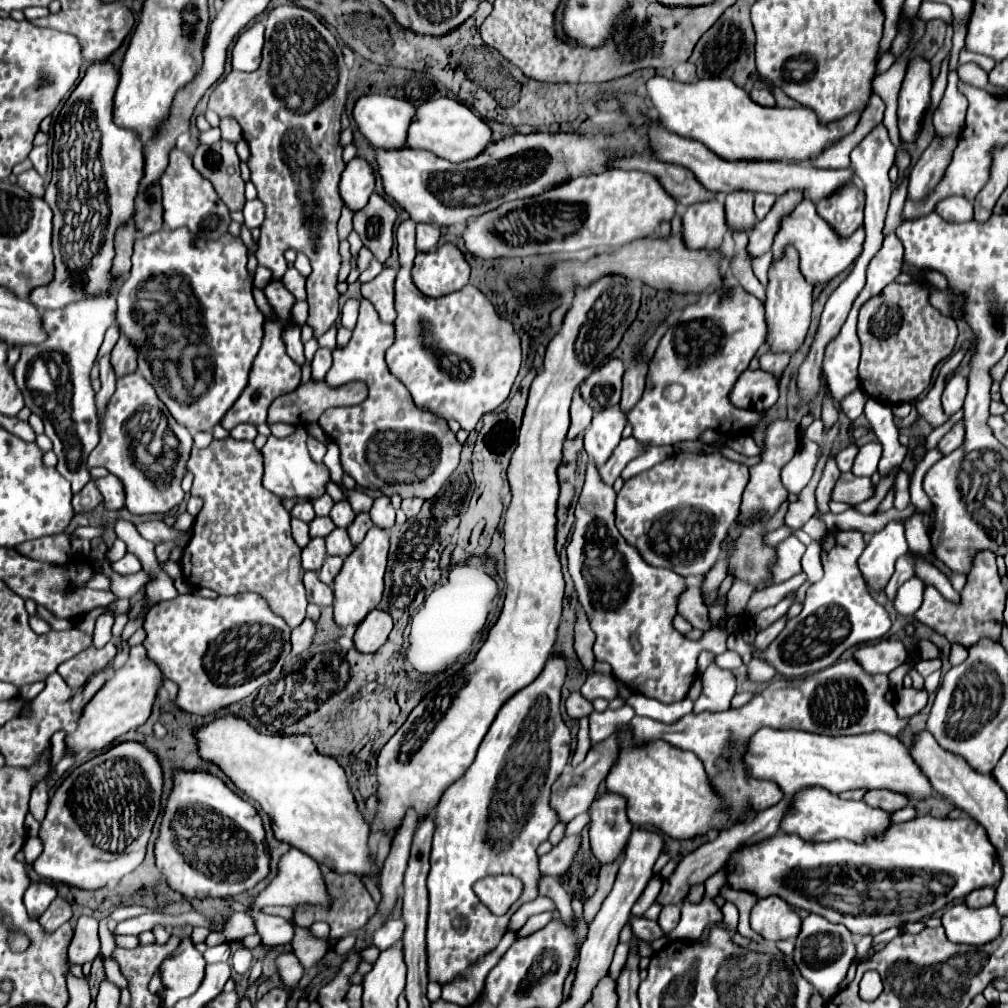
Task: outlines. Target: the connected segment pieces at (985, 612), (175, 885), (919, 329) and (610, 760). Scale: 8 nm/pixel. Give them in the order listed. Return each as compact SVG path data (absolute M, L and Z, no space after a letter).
M980 550L972 560L970 572L966 574L966 584L962 588L962 600L958 604L954 604L954 602L946 600L934 586L926 586L924 602L918 608L918 612L914 614L914 618L916 618L916 622L926 624L926 626L934 628L936 632L944 634L952 644L962 644L966 648L978 644L982 638L1000 642L1004 598L1006 598L1006 590L998 576L996 556L992 552Z
M174 772L174 786L166 800L160 820L160 832L154 842L156 866L164 874L166 884L184 898L224 898L238 896L254 888L268 876L270 852L258 812L250 802L236 796L220 778L210 772Z
M888 284L878 296L870 298L862 308L858 316L858 338L862 344L862 358L860 358L860 388L872 398L882 404L910 404L914 402L930 384L934 366L948 358L954 350L958 328L956 320L950 316L944 316L940 310L936 310L930 304L928 288L916 286L916 284Z
M612 734L612 736L608 736L606 740L594 744L582 764L578 764L576 768L564 772L564 774L554 782L554 786L552 786L552 798L550 798L550 800L552 800L552 806L556 808L556 812L558 812L558 816L560 816L560 822L570 822L574 816L578 816L580 812L584 812L584 810L590 808L590 804L592 804L592 800L594 800L600 784L604 782L604 778L606 778L608 772L612 770L618 754L620 754L618 736Z

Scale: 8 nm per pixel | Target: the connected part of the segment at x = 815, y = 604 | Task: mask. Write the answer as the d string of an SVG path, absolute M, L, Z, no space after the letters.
M858 530L826 532L820 552L824 568L822 580L808 588L802 612L788 620L780 636L764 652L756 654L756 658L772 664L780 674L786 676L814 674L832 666L848 648L878 640L890 630L892 622L888 612L870 596L858 570L858 558L866 548L862 536L864 534Z

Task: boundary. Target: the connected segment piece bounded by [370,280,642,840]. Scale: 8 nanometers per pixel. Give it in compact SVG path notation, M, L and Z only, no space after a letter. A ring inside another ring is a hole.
M600 280L600 284L592 284L592 288L584 288L584 292L576 292L572 308L568 310L560 332L550 340L544 368L536 376L530 386L528 406L524 412L524 420L520 426L518 448L508 466L508 480L512 488L512 502L508 506L504 518L504 538L506 538L506 600L498 622L490 628L486 642L476 652L474 660L462 668L462 672L454 672L446 680L442 680L434 690L430 690L420 704L410 712L402 728L384 744L376 758L376 778L378 778L378 810L374 820L370 822L372 834L382 834L394 840L404 814L412 808L422 820L428 816L444 790L474 762L476 750L488 732L492 720L496 718L502 704L512 698L518 690L532 684L538 674L544 670L544 664L552 652L556 642L556 628L562 616L562 598L564 598L564 576L560 556L556 552L556 504L560 494L558 484L558 466L562 462L562 444L570 426L570 402L576 384L588 378L620 344L624 332L634 322L638 306L640 306L642 284L624 284L624 280Z

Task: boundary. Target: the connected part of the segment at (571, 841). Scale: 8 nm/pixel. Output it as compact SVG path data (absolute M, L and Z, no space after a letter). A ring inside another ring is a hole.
M580 834L566 836L558 846L552 848L552 852L548 852L546 856L540 858L540 872L546 876L554 876L554 878L568 872L568 868L576 860L580 844L582 844Z

